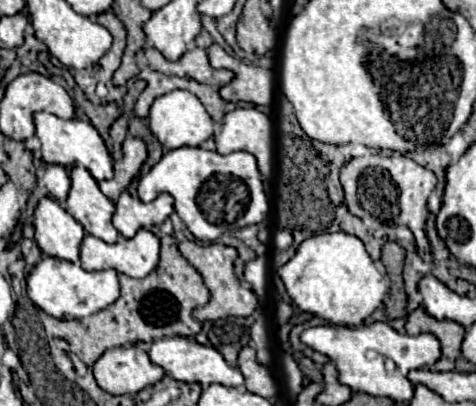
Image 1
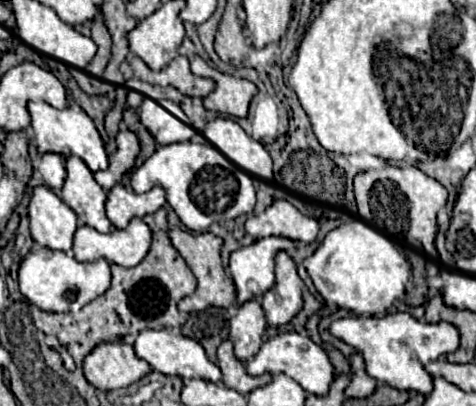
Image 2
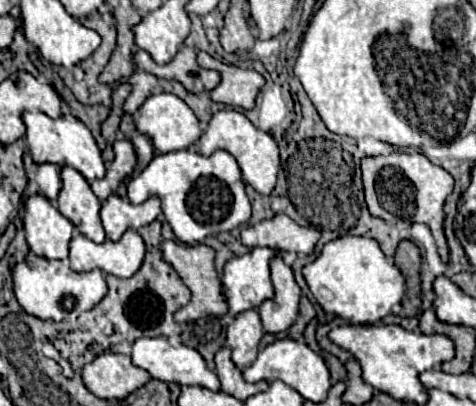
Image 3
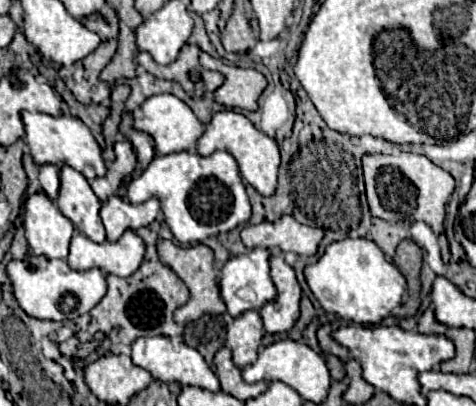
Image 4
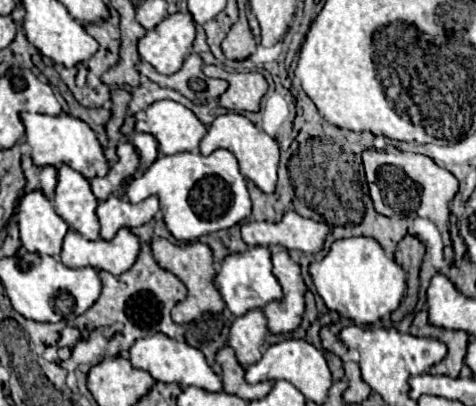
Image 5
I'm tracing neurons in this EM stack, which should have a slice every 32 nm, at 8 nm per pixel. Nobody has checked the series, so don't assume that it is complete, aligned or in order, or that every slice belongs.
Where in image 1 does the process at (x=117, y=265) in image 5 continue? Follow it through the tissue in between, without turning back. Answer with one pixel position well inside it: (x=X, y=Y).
(x=135, y=258)

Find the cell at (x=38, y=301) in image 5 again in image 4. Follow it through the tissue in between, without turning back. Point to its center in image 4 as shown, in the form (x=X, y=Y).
(x=46, y=288)

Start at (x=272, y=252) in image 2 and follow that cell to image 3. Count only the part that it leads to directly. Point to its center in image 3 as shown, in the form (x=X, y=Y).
(x=252, y=272)

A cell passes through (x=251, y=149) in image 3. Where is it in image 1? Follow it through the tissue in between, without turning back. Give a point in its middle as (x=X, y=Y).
(x=247, y=129)

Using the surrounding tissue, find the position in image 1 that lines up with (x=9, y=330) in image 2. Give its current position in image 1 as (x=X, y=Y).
(x=18, y=336)

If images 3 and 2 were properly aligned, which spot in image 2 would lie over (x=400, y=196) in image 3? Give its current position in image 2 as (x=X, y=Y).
(x=394, y=210)

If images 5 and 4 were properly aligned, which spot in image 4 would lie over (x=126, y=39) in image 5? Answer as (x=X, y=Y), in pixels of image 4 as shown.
(x=126, y=31)

